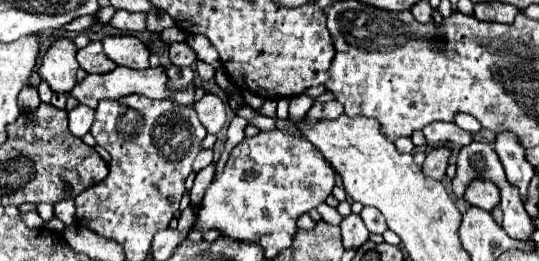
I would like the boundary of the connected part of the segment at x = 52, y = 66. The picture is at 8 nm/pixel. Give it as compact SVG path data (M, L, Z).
M59 37L43 55L37 73L53 93L69 93L73 89L77 73L73 39Z

